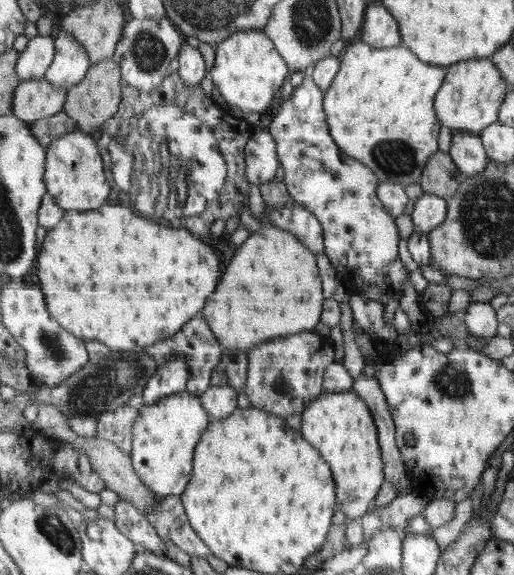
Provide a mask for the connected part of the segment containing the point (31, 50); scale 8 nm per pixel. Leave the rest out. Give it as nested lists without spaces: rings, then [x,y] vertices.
[[[39,34],[30,39],[17,63],[17,72],[22,80],[45,77],[56,57],[56,38]]]

